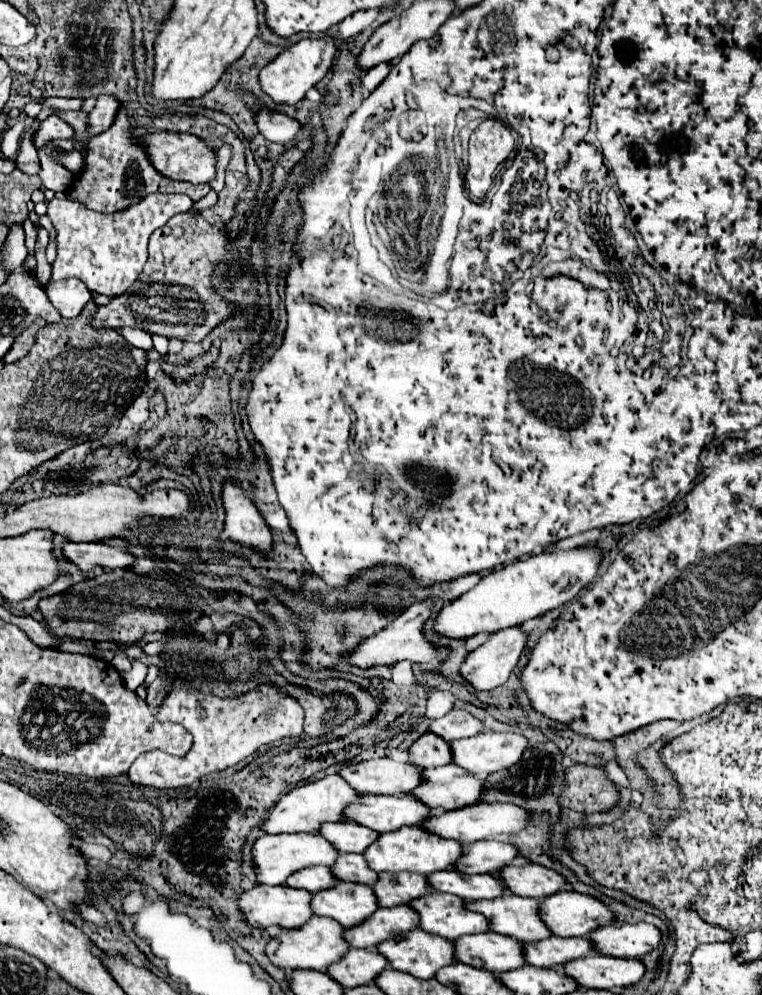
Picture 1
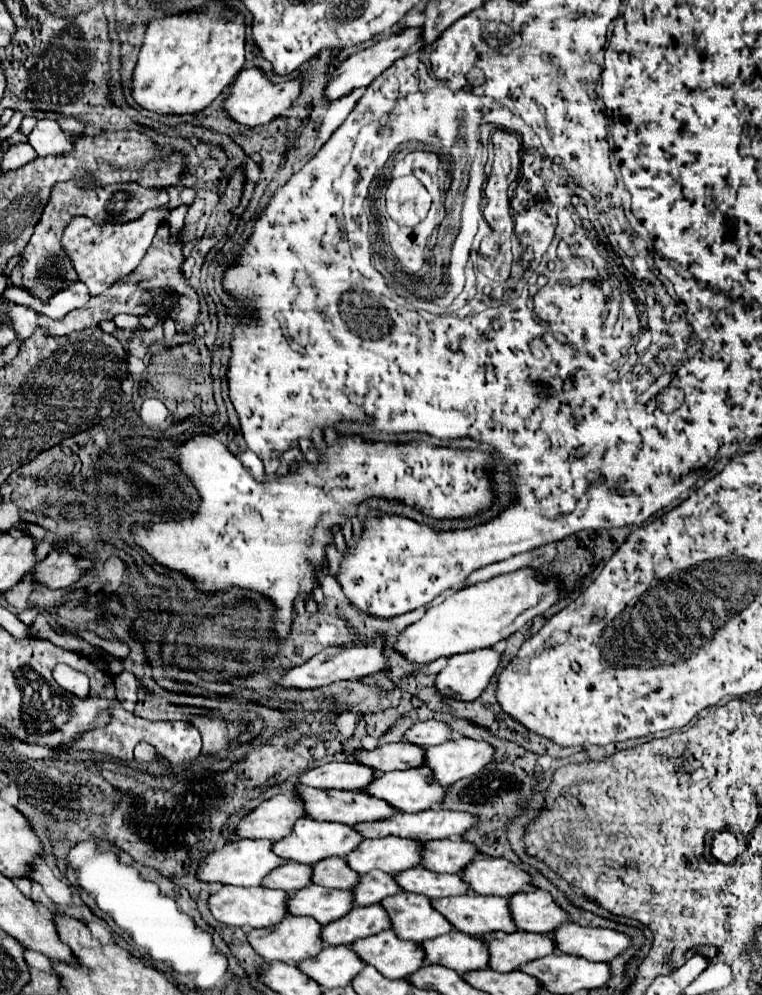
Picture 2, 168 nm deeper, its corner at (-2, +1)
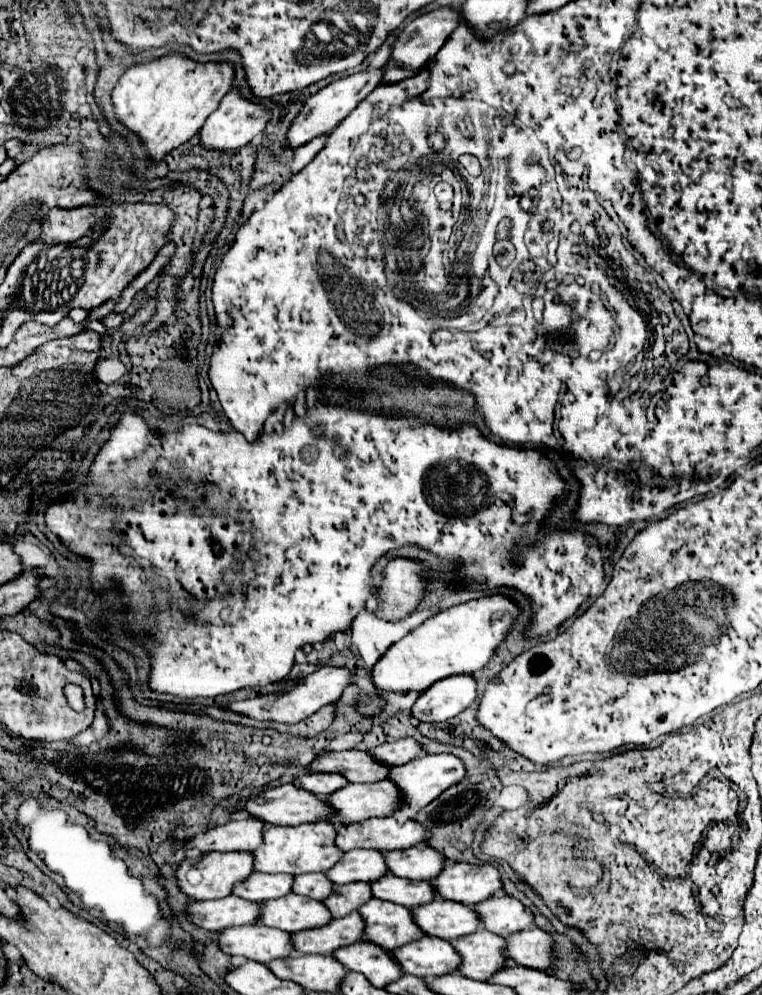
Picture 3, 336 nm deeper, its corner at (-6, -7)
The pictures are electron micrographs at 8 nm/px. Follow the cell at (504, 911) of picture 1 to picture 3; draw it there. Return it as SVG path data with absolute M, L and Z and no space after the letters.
M448 899L432 901L428 905L420 905L414 913L414 921L432 937L440 937L446 941L460 939L464 935L476 933L482 919L472 907Z

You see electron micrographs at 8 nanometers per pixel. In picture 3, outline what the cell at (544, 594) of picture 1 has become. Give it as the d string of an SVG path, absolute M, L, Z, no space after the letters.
M502 593L470 599L444 609L394 643L374 665L372 683L380 691L426 691L438 679L482 669L520 615L518 603Z

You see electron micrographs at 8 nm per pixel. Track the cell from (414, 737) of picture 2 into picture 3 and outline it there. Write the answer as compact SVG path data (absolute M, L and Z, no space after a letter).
M406 737L406 739L398 739L398 741L388 741L376 749L370 751L380 763L386 763L386 765L404 765L420 755L424 755L424 747L412 739L412 737Z

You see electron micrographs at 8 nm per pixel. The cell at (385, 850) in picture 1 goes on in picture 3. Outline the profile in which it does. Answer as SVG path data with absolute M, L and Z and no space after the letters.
M354 849L344 853L342 861L334 865L328 873L336 885L352 883L352 881L378 881L388 875L388 865L384 861L384 853L378 849Z

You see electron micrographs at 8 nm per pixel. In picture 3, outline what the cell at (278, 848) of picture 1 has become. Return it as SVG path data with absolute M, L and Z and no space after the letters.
M212 851L206 853L200 861L192 861L186 859L180 867L178 867L178 883L182 887L182 891L188 897L194 897L198 901L204 899L220 899L220 897L228 897L232 895L236 883L246 881L250 875L254 873L254 855L248 851L234 851L234 853L220 853L220 851Z

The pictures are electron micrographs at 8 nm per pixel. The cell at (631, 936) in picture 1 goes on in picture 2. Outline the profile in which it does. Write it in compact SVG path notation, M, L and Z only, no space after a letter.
M574 923L556 929L552 939L556 941L556 951L584 957L588 961L612 961L630 945L630 939L624 933L612 929L580 927Z

